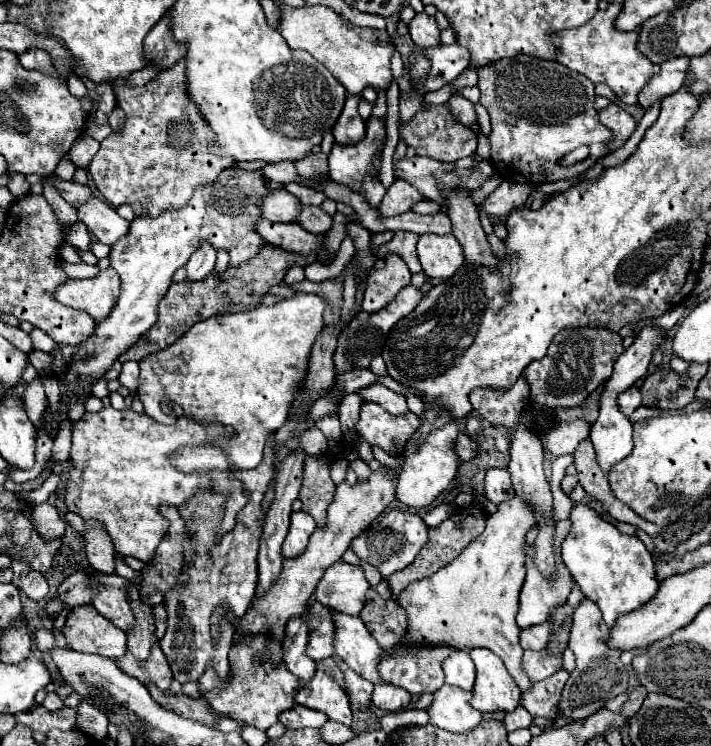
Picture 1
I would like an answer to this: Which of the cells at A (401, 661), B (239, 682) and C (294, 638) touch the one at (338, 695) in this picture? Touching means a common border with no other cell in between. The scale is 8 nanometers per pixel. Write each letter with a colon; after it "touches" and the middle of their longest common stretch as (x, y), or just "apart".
A: apart
B: touches (294, 695)
C: touches (310, 680)

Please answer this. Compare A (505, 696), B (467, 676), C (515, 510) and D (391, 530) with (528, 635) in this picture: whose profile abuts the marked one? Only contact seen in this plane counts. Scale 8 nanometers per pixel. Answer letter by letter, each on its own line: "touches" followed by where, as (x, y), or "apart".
A: apart
B: apart
C: touches (519, 640)
D: apart

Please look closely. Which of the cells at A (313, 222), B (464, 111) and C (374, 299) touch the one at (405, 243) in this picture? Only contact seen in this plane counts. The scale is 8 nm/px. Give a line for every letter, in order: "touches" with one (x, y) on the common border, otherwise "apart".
A: apart
B: apart
C: touches (402, 258)

